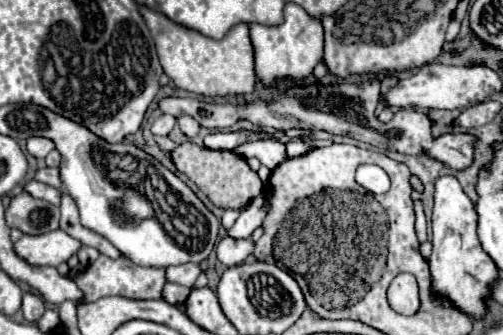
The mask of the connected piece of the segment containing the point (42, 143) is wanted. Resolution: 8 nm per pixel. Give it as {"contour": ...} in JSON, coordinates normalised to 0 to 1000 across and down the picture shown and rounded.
{"contour":[[[54,412],[54,454],[74,478],[85,478],[105,442],[105,424],[93,412]]]}

